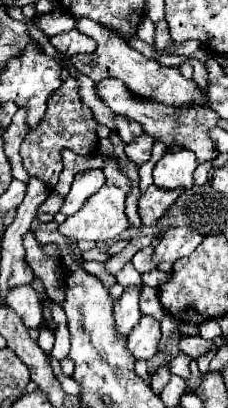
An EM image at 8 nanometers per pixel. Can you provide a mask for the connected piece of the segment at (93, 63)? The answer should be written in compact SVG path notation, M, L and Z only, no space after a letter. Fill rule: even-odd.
M75 17L75 29L89 35L95 43L97 49L93 53L79 53L79 55L71 55L71 63L77 71L85 73L87 77L91 77L95 83L99 79L103 79L105 75L117 77L121 79L127 89L133 95L145 97L145 99L153 99L165 105L203 105L207 103L207 97L201 95L201 89L195 85L193 79L185 79L179 73L179 67L161 67L155 61L143 57L139 51L135 51L125 39L121 39L119 35L115 35L111 29L99 25L97 21L89 19L89 17Z

